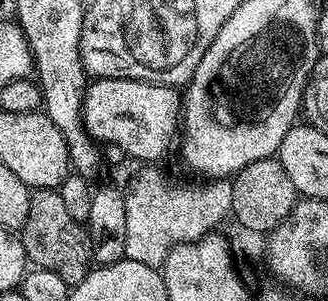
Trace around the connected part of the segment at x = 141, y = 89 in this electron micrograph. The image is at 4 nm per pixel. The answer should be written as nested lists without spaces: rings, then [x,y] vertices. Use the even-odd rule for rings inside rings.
[[[96,78],[83,97],[83,127],[96,143],[123,150],[128,159],[140,158],[140,163],[155,164],[171,146],[181,126],[181,94],[174,86],[159,86],[155,82],[142,82],[132,78]]]

